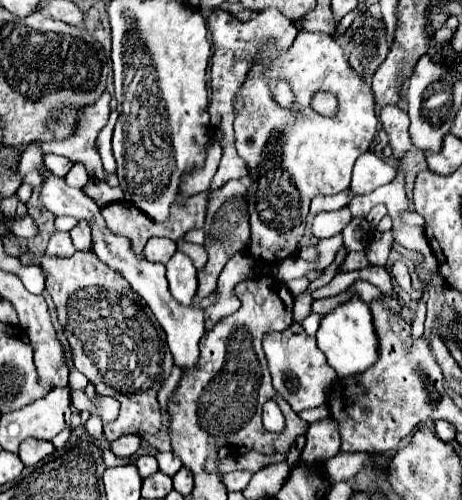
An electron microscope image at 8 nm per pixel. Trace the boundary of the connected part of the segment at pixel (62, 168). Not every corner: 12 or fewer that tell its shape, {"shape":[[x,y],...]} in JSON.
{"shape":[[44,154],[43,162],[62,178],[73,166],[67,158]]}

